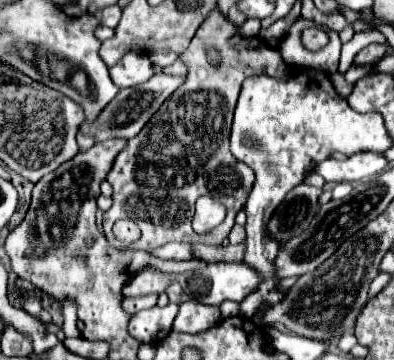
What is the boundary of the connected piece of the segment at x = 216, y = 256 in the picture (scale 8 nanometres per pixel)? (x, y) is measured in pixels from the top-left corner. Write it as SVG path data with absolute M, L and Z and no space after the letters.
M200 242L190 244L192 246L192 256L198 260L204 260L208 264L216 262L244 262L244 252L246 252L246 242L236 244L236 246L206 246Z

